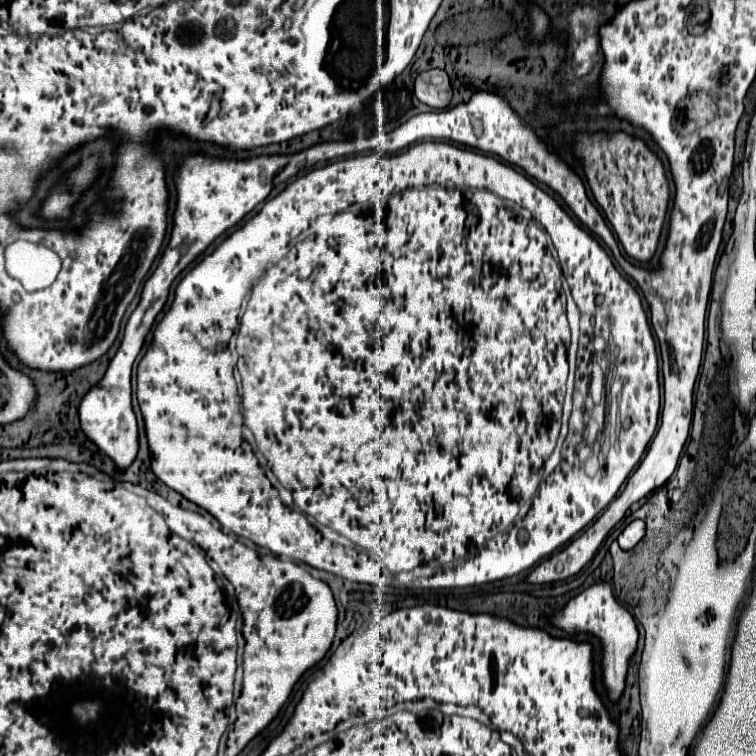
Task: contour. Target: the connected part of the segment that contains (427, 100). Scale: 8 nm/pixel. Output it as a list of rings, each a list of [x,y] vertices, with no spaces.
[[[429,69],[415,77],[415,95],[431,109],[445,109],[451,101],[451,83],[443,69]]]

